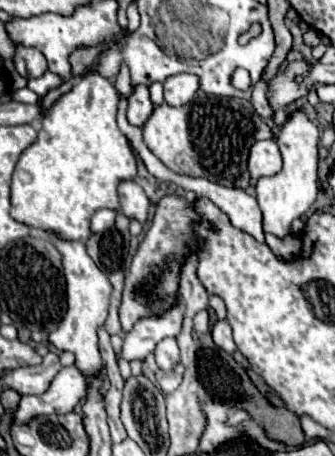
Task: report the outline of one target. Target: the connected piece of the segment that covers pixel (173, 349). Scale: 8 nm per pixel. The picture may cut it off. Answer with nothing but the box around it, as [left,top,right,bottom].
[154,338,180,370]

